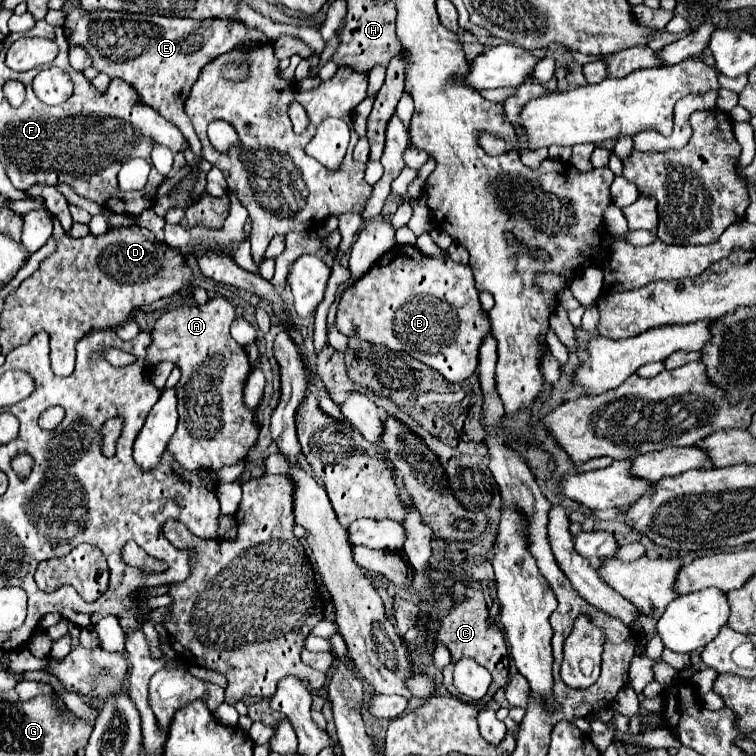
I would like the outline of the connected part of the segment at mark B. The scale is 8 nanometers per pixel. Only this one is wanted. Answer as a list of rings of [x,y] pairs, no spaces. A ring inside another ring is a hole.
[[[399,244],[381,256],[381,260],[365,276],[361,276],[361,280],[343,292],[337,310],[337,328],[345,336],[357,336],[361,340],[387,346],[389,350],[409,352],[409,356],[435,368],[449,382],[463,382],[477,370],[481,342],[491,332],[489,314],[479,304],[479,292],[469,266],[461,266],[449,258],[429,258],[413,246]]]

